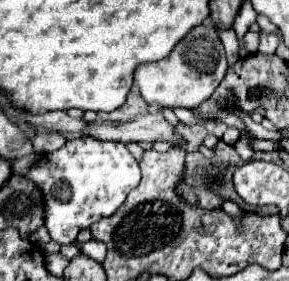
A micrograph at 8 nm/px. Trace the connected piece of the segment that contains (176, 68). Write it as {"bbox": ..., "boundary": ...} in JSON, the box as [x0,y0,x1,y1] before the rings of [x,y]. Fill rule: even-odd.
{"bbox":[135,18,227,108],"boundary":[[[207,18],[203,24],[195,26],[175,48],[173,52],[157,62],[139,64],[135,70],[135,84],[139,86],[139,94],[147,104],[157,104],[161,108],[197,108],[203,104],[215,88],[221,84],[227,72],[227,60],[223,44]]]}

